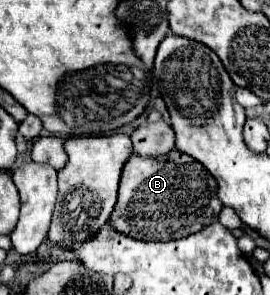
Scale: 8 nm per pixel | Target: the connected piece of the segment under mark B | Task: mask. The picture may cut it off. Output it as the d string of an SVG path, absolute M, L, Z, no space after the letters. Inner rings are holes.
M173 149L167 155L161 157L139 157L139 155L131 155L129 161L123 167L123 175L121 175L121 183L119 183L119 199L117 205L111 213L111 225L133 237L133 239L145 239L145 241L171 241L171 239L181 239L187 235L193 235L197 231L201 231L203 227L207 227L209 223L213 223L219 215L219 211L223 209L223 203L217 197L217 181L215 177L193 157ZM167 207L173 207L175 213L167 213Z

